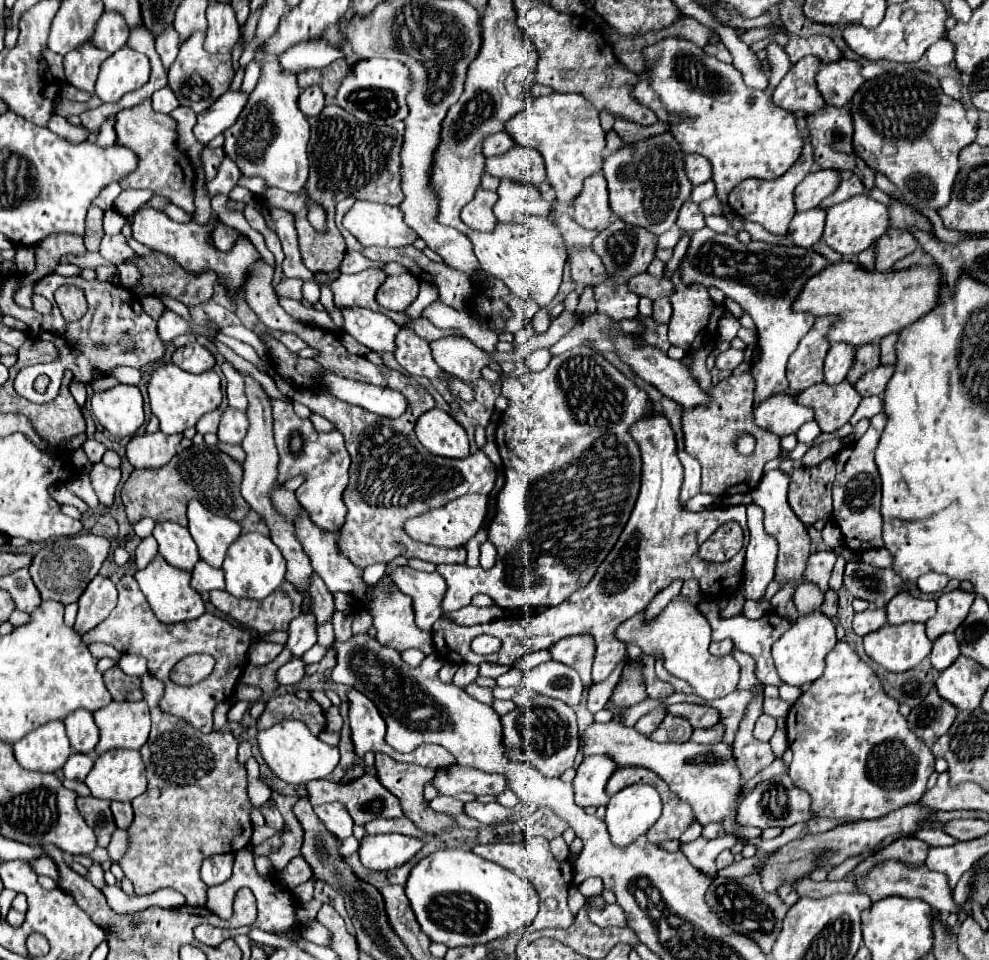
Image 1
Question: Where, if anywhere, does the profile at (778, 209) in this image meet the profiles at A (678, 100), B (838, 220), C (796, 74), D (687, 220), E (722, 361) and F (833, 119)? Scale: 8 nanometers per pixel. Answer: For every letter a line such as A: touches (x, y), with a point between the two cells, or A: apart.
A: touches (777, 176)
B: apart
C: touches (801, 111)
D: apart
E: apart
F: touches (811, 137)

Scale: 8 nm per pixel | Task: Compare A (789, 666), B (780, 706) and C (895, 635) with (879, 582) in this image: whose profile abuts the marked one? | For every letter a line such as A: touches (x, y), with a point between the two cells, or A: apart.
A: apart
B: apart
C: apart

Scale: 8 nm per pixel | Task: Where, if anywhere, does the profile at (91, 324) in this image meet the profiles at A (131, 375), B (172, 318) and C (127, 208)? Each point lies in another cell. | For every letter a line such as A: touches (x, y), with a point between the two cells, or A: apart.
A: touches (124, 365)
B: touches (157, 333)
C: apart

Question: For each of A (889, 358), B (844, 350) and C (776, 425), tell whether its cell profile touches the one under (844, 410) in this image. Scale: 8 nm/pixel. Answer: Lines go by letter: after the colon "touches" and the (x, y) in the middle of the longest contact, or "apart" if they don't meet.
A: apart
B: touches (834, 384)
C: touches (806, 406)

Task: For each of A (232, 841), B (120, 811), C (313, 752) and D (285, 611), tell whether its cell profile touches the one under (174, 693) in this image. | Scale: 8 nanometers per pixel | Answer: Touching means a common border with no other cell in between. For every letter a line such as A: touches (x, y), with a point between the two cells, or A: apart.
A: touches (182, 719)
B: apart
C: apart
D: touches (244, 627)

